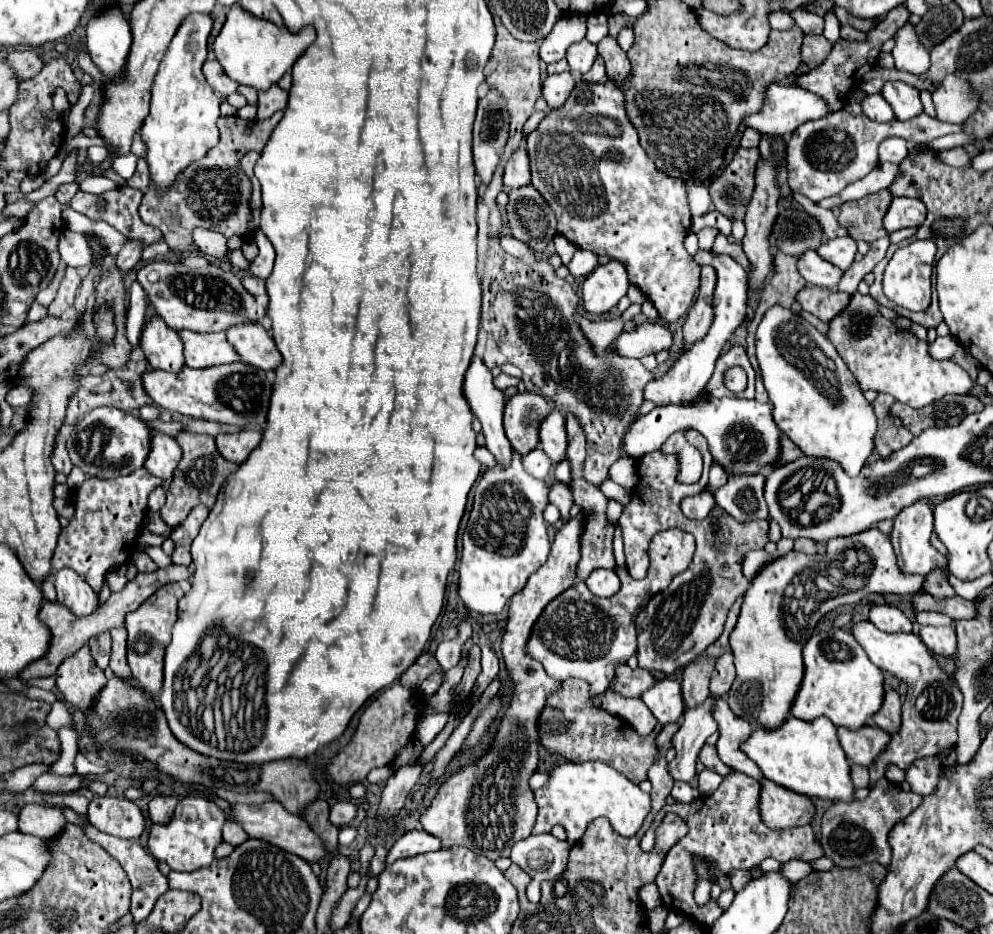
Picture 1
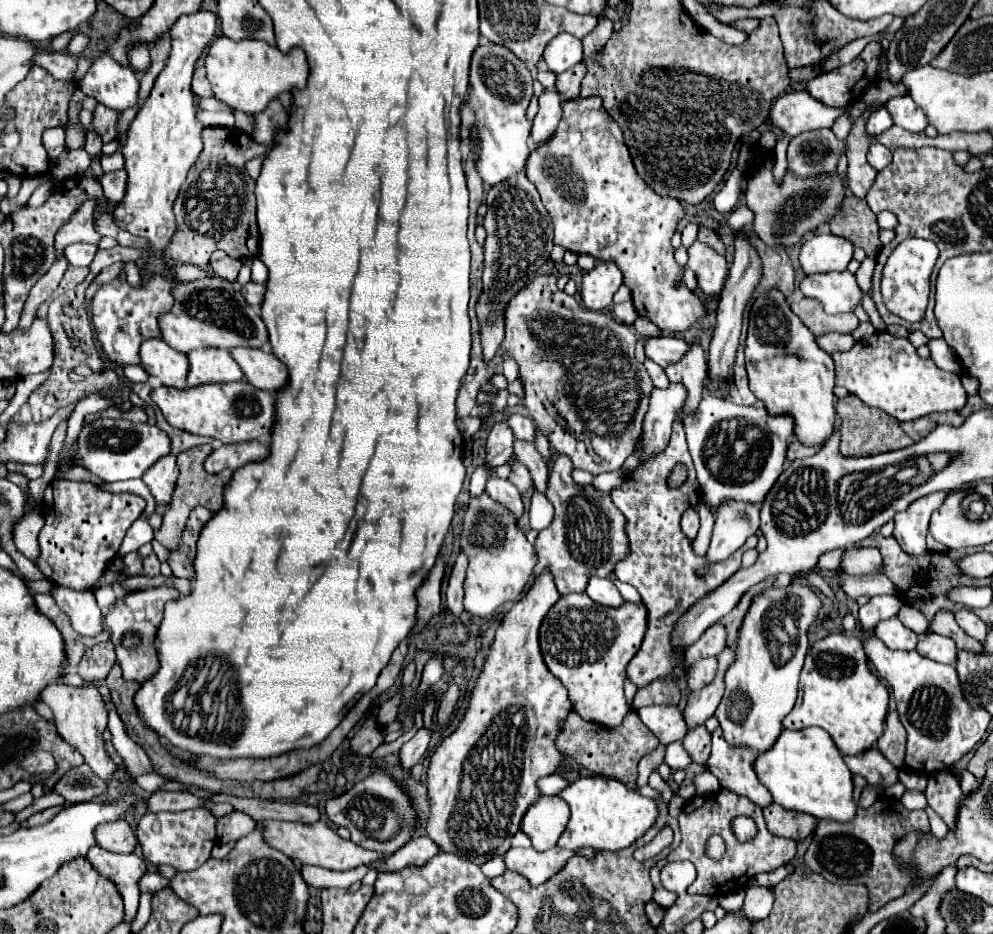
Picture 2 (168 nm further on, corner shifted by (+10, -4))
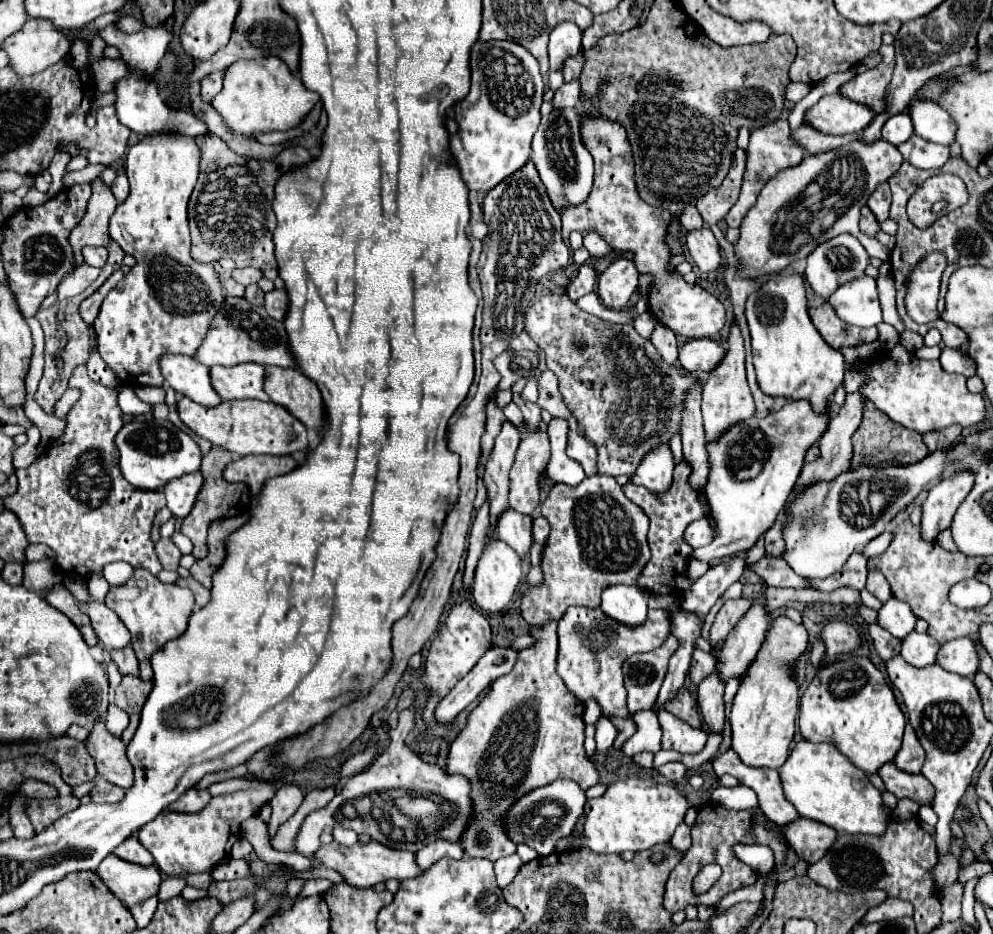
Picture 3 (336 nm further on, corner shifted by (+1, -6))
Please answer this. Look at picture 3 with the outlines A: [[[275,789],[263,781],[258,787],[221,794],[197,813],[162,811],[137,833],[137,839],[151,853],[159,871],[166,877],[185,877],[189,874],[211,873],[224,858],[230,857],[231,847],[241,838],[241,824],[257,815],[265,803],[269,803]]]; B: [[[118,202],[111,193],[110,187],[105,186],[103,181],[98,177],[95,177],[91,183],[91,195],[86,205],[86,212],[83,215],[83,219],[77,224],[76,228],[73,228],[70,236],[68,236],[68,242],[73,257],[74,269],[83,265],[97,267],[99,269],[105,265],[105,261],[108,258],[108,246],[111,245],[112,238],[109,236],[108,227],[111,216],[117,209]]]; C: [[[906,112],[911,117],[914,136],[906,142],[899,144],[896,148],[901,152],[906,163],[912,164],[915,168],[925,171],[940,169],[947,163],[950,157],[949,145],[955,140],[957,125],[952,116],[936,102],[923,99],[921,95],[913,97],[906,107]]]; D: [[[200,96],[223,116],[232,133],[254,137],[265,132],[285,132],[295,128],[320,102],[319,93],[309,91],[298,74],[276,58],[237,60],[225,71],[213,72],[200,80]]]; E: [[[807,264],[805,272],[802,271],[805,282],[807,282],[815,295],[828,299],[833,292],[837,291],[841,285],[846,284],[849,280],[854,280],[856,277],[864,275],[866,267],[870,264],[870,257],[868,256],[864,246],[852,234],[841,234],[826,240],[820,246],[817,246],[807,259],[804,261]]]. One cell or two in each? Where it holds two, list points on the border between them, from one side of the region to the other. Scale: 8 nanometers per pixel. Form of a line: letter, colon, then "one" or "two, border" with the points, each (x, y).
A: one
B: two, border (107, 248), (104, 246), (86, 245), (81, 250), (84, 262)
C: two, border (914, 135), (916, 134), (928, 141), (948, 146)
D: two, border (224, 71), (221, 88), (211, 102)
E: one

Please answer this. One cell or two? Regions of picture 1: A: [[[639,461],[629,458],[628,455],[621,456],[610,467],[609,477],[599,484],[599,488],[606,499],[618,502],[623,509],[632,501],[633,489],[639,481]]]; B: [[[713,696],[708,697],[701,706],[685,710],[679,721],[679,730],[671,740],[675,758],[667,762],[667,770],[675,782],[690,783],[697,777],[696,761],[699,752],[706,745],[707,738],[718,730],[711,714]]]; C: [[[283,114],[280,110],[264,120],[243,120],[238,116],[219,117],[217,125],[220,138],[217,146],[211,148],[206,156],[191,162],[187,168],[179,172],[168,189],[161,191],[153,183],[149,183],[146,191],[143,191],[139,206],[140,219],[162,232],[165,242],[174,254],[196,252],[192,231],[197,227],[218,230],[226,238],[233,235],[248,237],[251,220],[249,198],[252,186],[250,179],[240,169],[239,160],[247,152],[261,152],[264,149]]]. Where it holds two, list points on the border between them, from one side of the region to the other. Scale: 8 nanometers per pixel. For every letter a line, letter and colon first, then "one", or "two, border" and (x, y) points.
A: two, border (608, 479), (612, 479), (632, 491)
B: one
C: one

